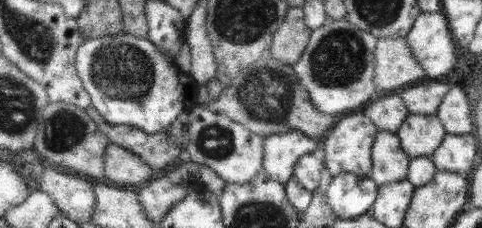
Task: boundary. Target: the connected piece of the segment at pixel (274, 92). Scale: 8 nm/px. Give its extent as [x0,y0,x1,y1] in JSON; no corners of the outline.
[198,57,337,141]

